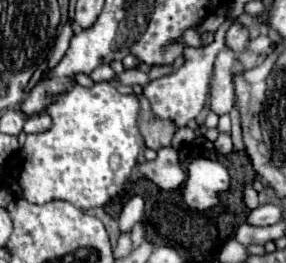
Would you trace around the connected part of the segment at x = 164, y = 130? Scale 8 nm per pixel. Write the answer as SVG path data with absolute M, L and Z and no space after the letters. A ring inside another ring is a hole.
M136 95L138 101L140 101L140 111L138 111L138 129L144 137L144 143L146 147L158 151L160 145L168 145L174 131L178 129L174 123L168 123L168 121L160 121L156 119L156 115L152 115L152 109L150 109L150 103L144 95Z

